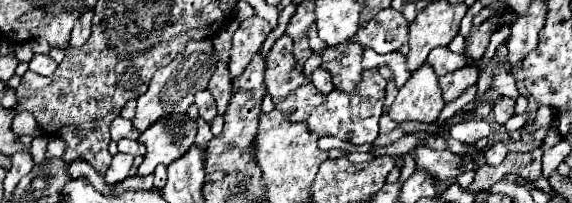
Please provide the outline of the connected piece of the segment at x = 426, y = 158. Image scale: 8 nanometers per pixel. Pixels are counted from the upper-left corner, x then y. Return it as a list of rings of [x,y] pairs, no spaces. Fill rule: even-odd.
[[[416,146],[412,150],[418,170],[428,170],[438,180],[442,180],[446,186],[456,184],[456,178],[464,172],[462,156],[452,154],[450,150],[432,150],[426,146]]]

